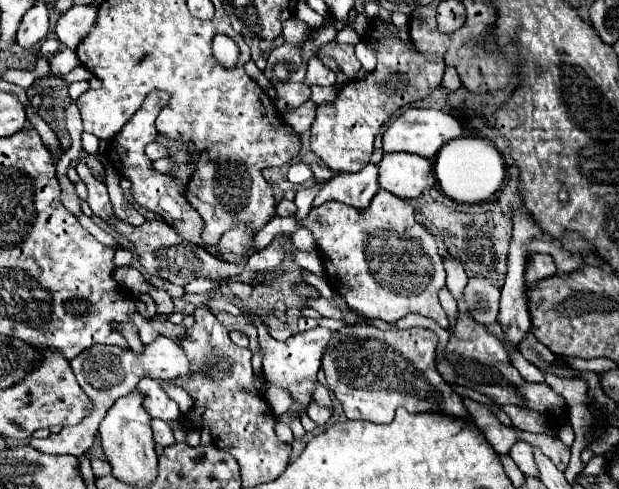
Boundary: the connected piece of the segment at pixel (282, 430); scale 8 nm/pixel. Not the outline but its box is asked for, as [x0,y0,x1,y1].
[274,419,294,445]

